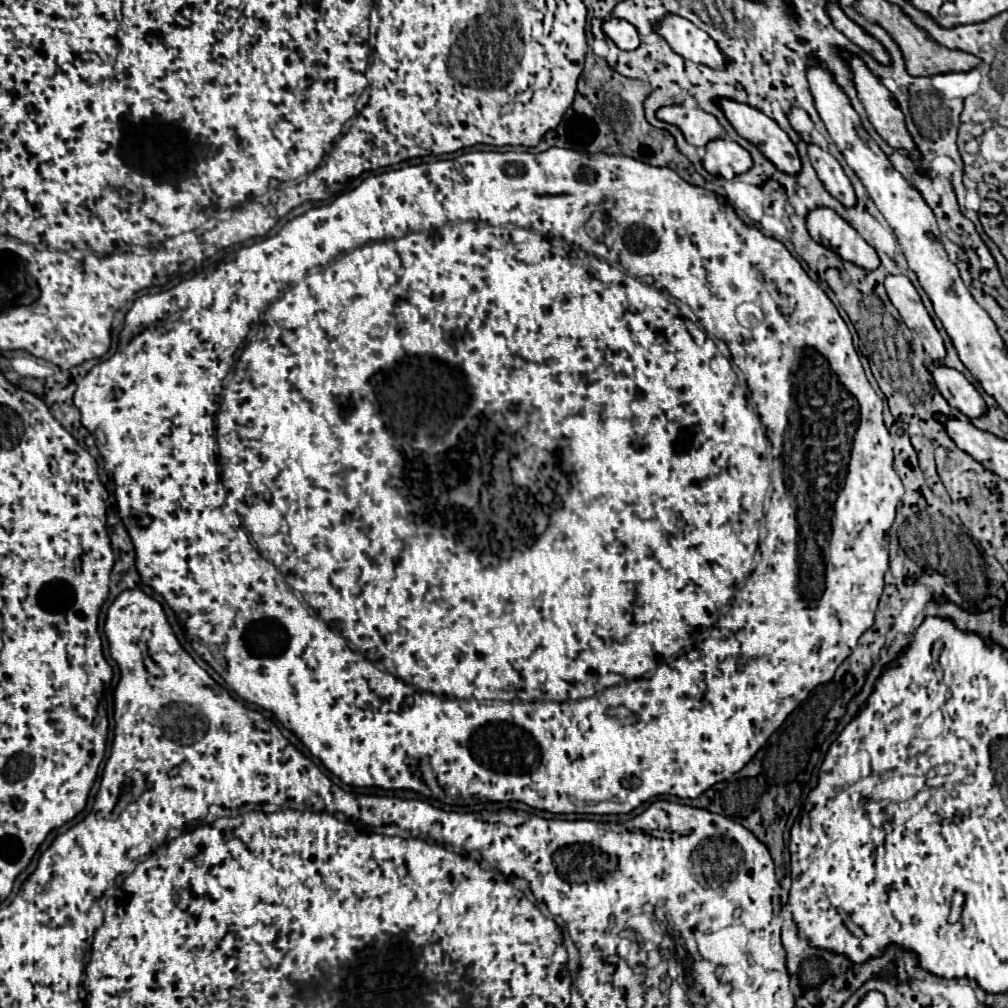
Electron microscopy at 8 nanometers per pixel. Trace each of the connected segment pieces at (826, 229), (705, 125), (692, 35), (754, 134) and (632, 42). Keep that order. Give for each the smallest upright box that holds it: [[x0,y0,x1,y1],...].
[[807,207,879,271],[655,105,723,147],[655,15,725,69],[715,97,801,175],[603,19,639,51]]

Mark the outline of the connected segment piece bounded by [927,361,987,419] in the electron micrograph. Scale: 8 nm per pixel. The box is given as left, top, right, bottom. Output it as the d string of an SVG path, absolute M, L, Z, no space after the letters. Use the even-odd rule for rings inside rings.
M929 361L927 369L933 375L939 393L947 399L951 407L959 409L969 419L983 415L983 411L987 409L985 401L963 373L949 369L947 365L943 365L943 361Z

